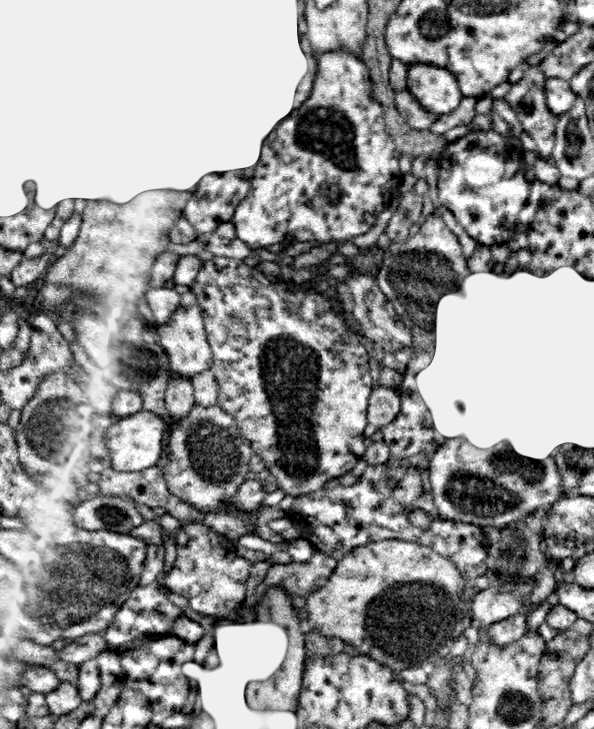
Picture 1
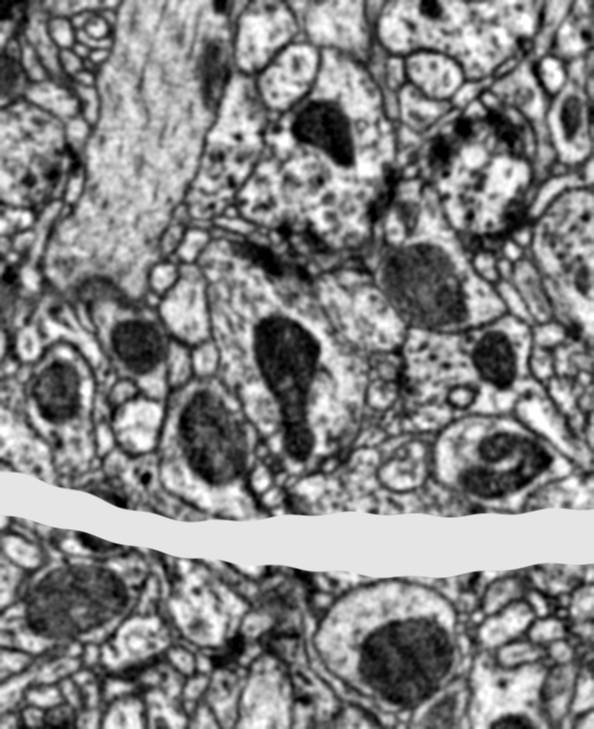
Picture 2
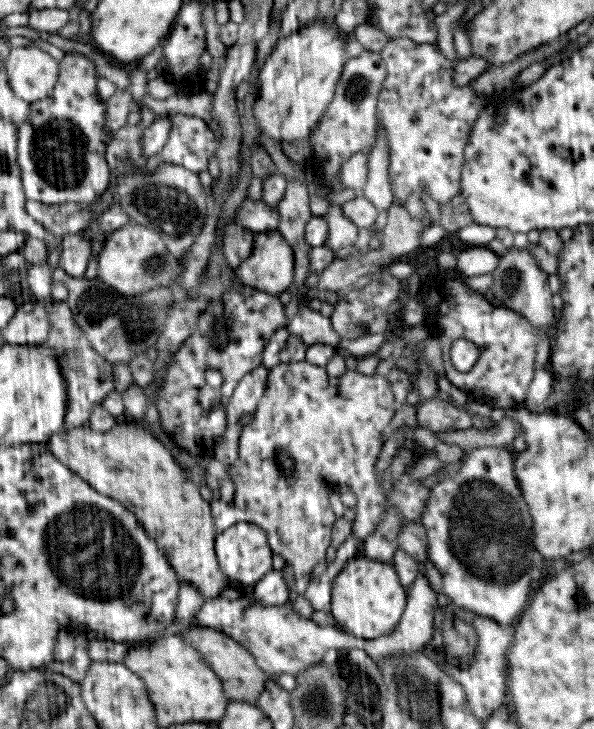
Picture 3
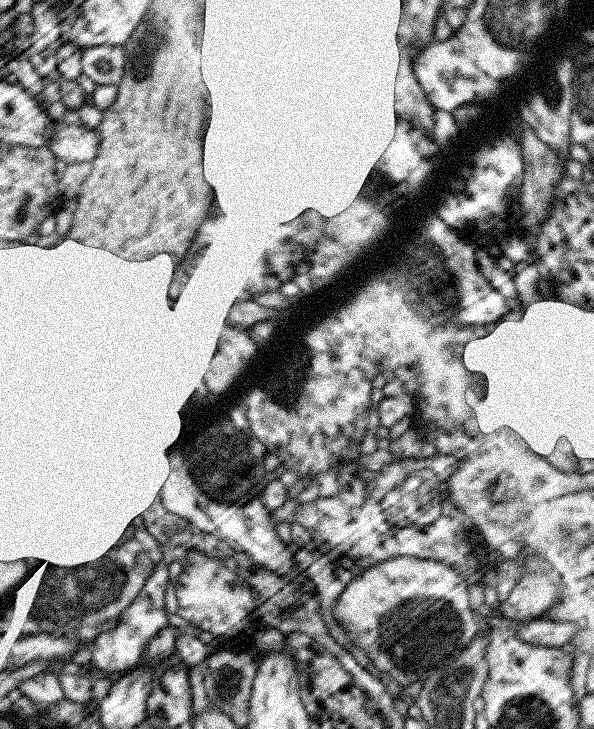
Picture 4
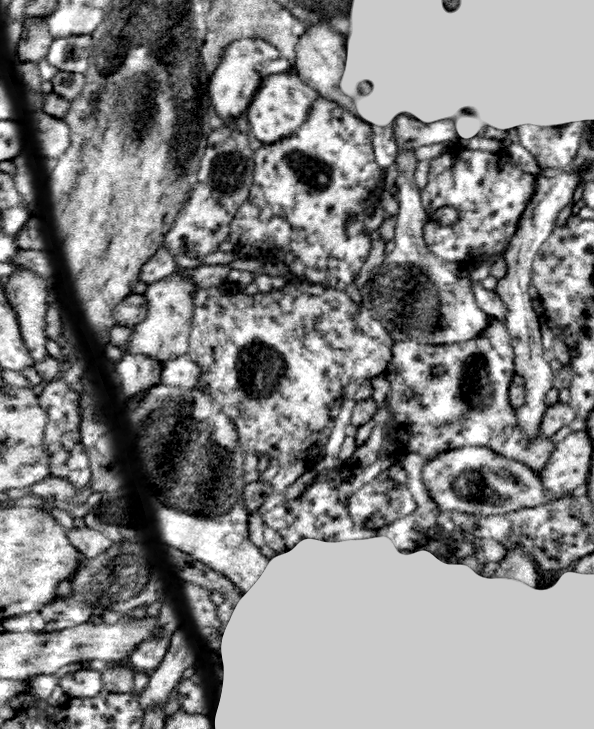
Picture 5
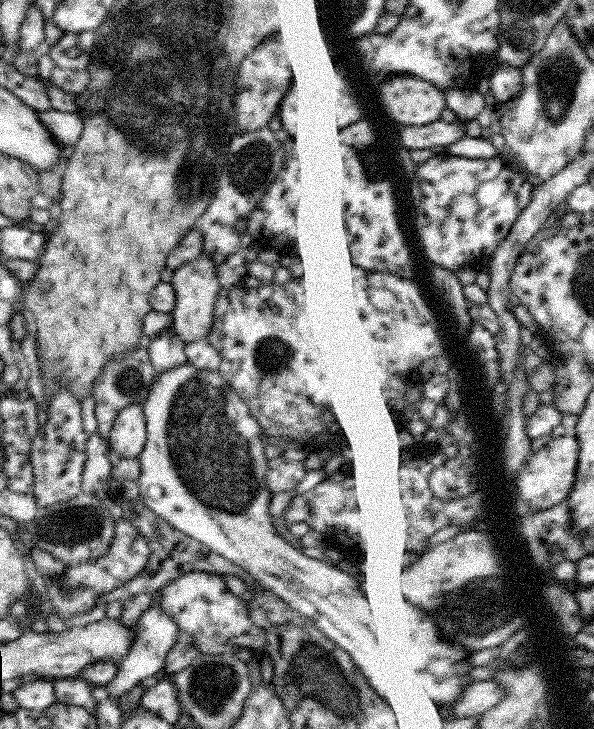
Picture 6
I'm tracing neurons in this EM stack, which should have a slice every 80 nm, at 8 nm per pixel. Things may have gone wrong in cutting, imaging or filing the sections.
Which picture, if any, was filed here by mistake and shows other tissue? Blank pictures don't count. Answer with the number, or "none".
3

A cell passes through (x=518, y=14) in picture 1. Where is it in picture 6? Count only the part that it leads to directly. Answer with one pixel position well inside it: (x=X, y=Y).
(x=447, y=34)

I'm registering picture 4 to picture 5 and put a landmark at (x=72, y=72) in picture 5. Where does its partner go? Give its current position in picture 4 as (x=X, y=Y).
(x=110, y=81)

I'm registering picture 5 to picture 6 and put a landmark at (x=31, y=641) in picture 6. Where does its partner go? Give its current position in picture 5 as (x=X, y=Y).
(x=84, y=628)

